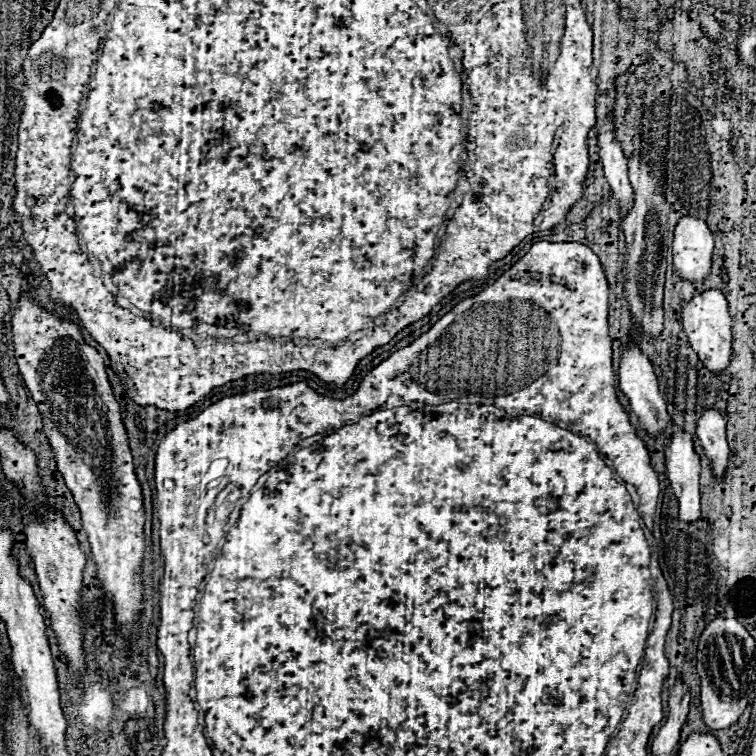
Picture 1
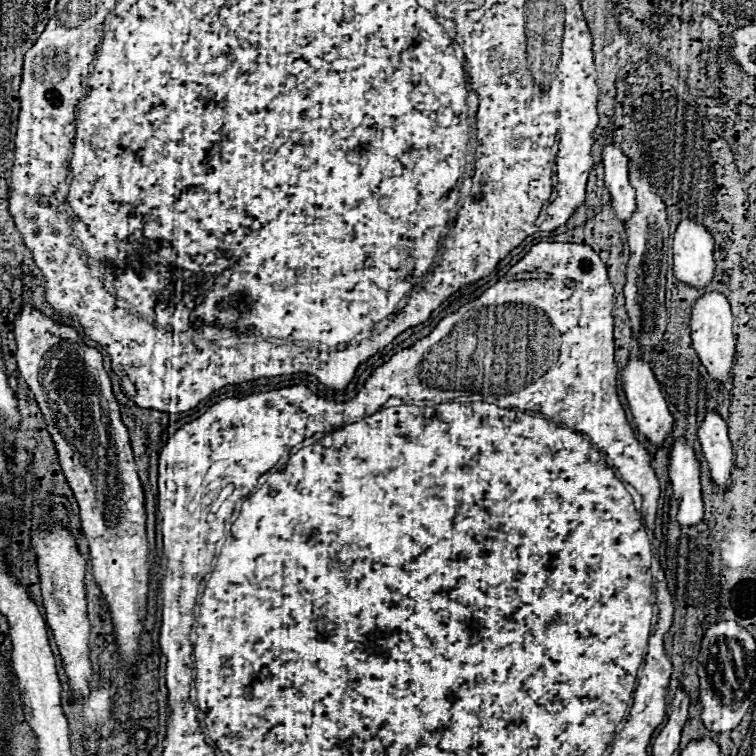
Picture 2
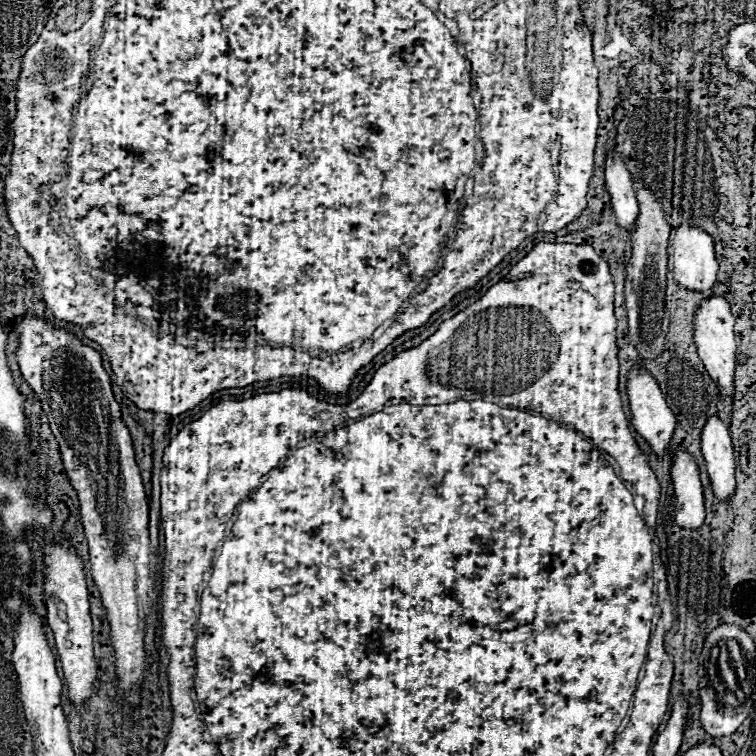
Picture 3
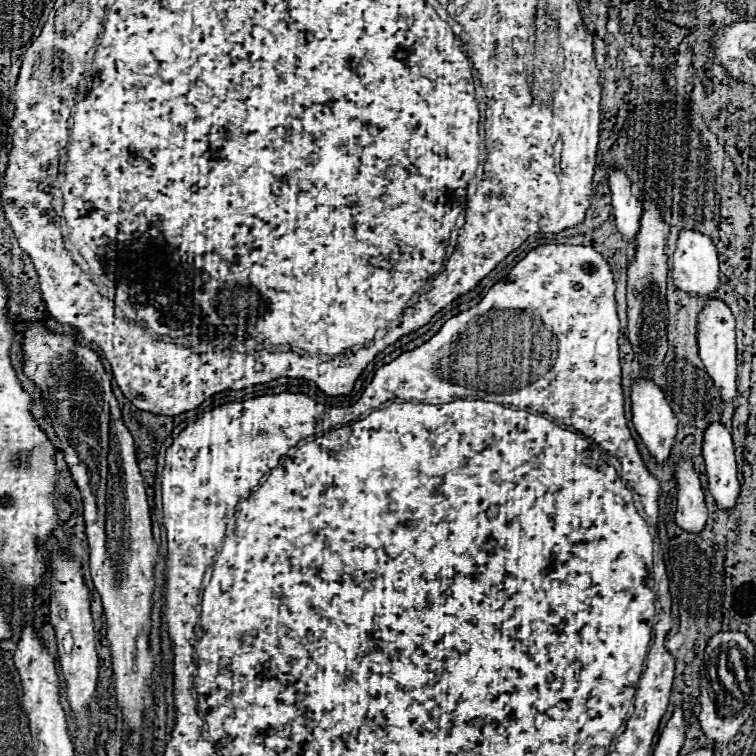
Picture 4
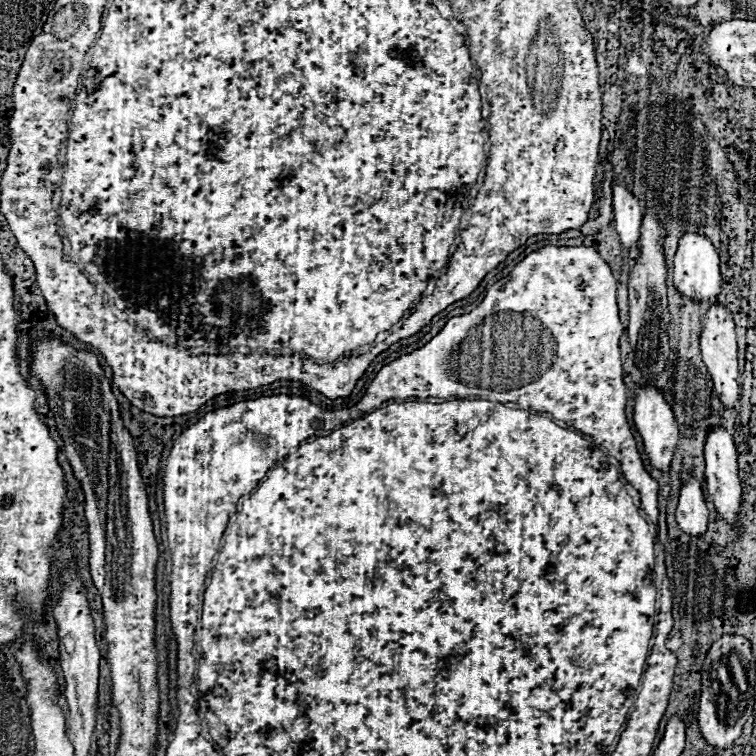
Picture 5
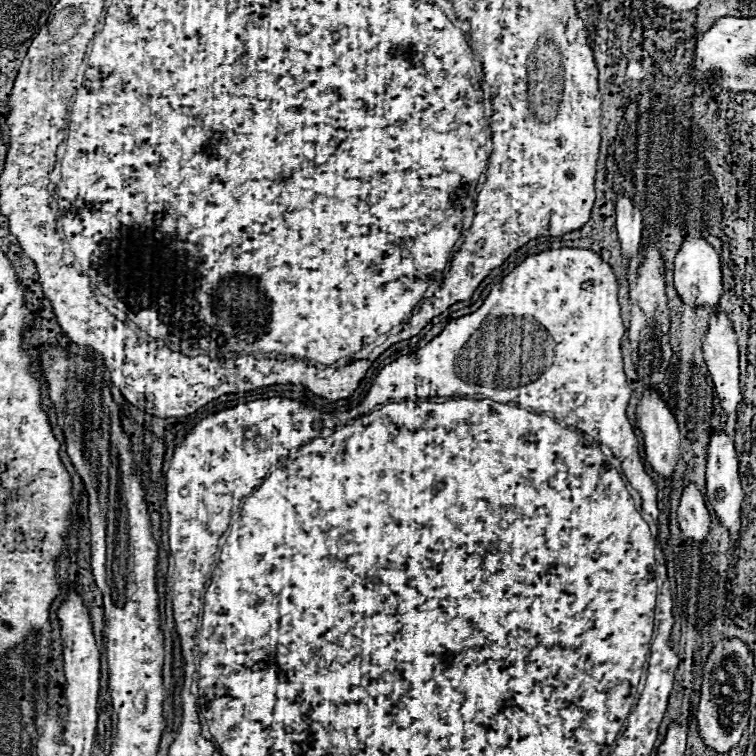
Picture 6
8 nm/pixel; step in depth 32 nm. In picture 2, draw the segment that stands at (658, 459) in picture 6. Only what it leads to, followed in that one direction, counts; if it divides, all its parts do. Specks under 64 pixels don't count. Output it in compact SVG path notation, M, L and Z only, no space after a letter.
M630 358L624 372L624 392L626 392L626 398L628 398L628 404L630 404L630 410L634 414L634 424L636 424L636 430L642 432L656 448L664 446L670 432L672 432L672 426L674 426L674 418L666 406L666 400L664 396L660 394L660 386L650 370L650 366L642 360L642 358Z

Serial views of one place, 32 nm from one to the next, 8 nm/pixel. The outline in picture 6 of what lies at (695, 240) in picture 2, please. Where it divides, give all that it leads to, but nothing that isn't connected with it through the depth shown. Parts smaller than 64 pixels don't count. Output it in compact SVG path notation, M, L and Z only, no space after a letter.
M686 238L684 240L684 244L674 260L674 288L686 306L692 306L692 308L718 306L718 302L724 294L720 256L704 238Z

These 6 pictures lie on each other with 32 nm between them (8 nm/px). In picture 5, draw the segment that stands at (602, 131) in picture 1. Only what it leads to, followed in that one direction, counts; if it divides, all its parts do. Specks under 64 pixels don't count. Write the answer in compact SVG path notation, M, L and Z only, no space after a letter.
M624 182L612 186L614 190L614 226L620 234L624 250L636 250L642 226L642 208L636 198L624 188Z

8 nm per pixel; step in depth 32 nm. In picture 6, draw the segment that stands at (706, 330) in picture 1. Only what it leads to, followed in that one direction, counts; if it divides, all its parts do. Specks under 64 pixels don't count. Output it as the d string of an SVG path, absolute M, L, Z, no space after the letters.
M714 314L710 318L710 328L704 336L704 360L716 384L720 406L726 414L736 416L738 406L742 404L738 346L732 322L724 314Z

